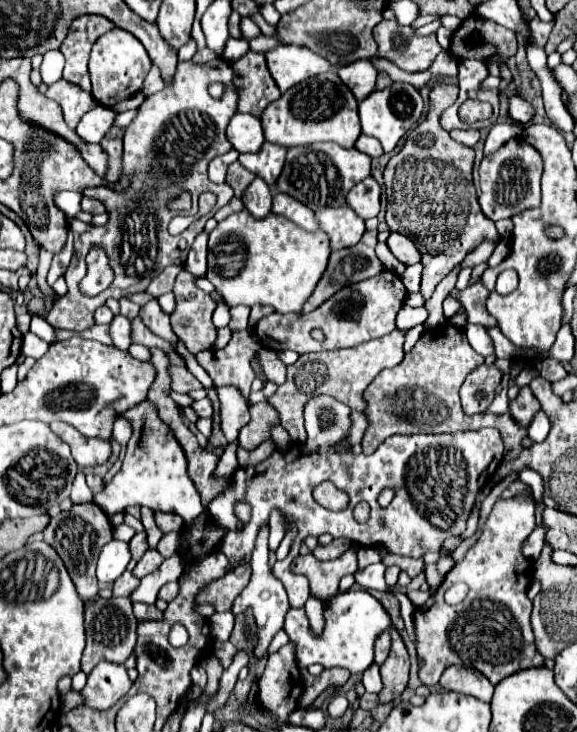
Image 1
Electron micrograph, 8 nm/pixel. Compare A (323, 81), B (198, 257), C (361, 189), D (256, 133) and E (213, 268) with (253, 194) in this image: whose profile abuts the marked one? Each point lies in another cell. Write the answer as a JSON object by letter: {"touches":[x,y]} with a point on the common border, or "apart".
{"A":"apart","B":"apart","C":"apart","D":"apart","E":{"touches":[253,216]}}

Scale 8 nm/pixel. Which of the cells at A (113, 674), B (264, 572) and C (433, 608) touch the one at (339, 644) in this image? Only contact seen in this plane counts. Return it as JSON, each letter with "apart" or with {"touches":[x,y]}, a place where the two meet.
{"A":"apart","B":{"touches":[284,618]},"C":"apart"}

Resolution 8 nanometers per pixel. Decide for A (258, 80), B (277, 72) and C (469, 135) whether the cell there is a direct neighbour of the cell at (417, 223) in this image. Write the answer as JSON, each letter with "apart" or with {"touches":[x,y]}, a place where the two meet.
{"A":"apart","B":"apart","C":{"touches":[458,141]}}

